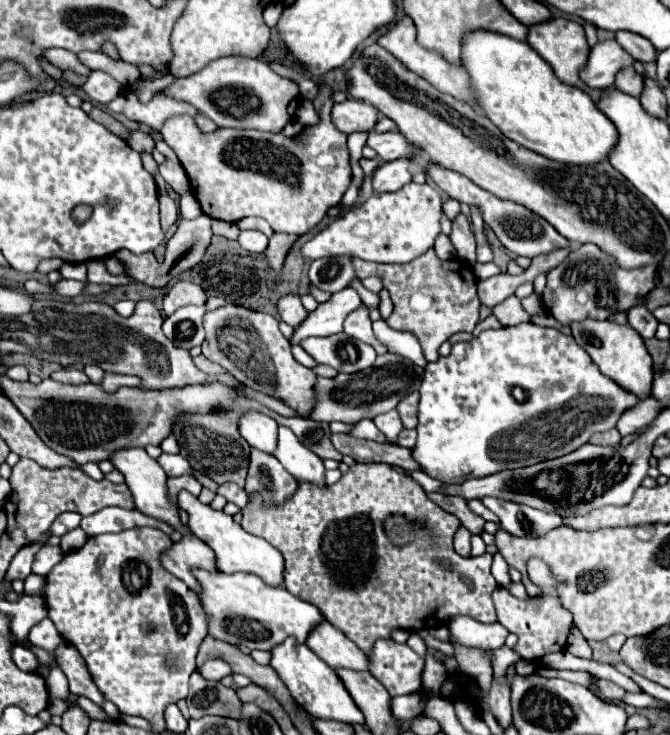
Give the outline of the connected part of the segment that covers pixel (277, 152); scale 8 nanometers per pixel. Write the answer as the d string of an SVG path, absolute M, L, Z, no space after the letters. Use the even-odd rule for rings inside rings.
M322 85L320 95L314 99L320 123L314 127L306 127L304 133L292 139L284 137L282 133L272 135L262 131L238 131L238 129L216 129L214 133L202 133L196 127L194 117L190 115L174 115L172 119L166 119L164 125L158 129L158 133L168 143L168 147L178 155L182 167L190 177L192 191L208 217L226 223L236 223L244 217L262 217L270 223L274 231L304 235L324 219L330 207L336 207L340 203L352 181L346 135L340 133L330 121L330 109L334 105L330 95L332 91L326 85Z

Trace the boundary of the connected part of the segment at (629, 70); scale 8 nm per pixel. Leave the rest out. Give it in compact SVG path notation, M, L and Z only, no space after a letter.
M626 67L626 69L620 69L618 75L616 75L616 87L620 87L620 91L632 95L632 97L640 97L640 91L642 91L642 81L644 77L638 75L634 71L634 67Z

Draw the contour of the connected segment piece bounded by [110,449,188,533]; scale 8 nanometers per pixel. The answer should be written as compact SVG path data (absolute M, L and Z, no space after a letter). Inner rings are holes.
M128 449L128 451L116 451L116 455L112 455L110 463L114 465L114 469L121 472L125 477L125 483L134 495L134 503L136 509L144 515L156 517L160 521L166 521L168 525L172 525L174 529L178 529L180 533L188 533L188 527L184 527L180 523L178 517L178 507L174 507L168 499L168 491L166 491L166 473L164 469L152 459L148 457L148 453L144 449Z

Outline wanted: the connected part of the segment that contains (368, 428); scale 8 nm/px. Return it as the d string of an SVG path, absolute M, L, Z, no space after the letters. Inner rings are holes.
M364 419L364 421L360 421L358 425L354 425L352 427L352 435L354 437L364 437L364 439L370 439L370 441L386 441L386 437L376 429L376 425L374 425L374 421L368 421L368 419Z

